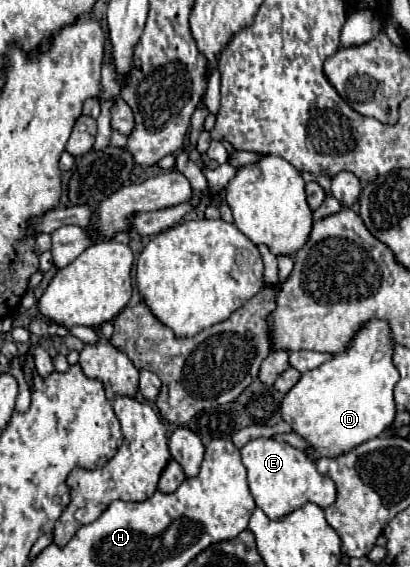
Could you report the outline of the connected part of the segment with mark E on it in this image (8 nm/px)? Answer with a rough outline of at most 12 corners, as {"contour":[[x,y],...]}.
{"contour":[[275,438],[241,448],[255,504],[273,520],[327,508],[335,482]]}

